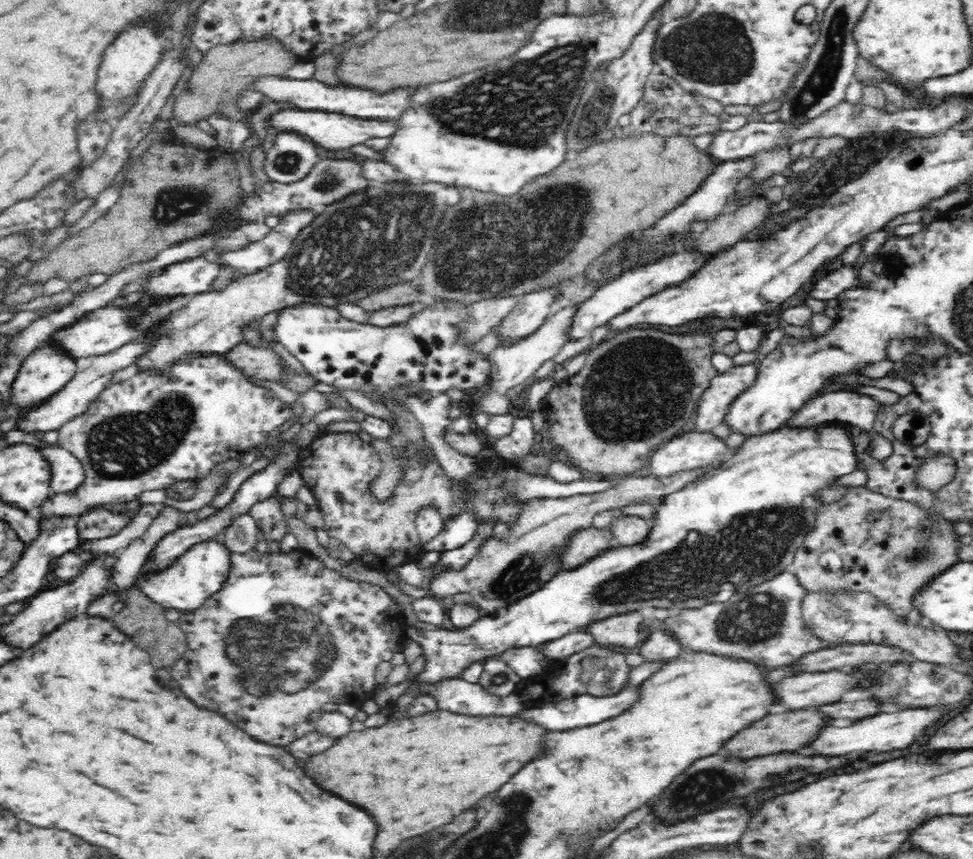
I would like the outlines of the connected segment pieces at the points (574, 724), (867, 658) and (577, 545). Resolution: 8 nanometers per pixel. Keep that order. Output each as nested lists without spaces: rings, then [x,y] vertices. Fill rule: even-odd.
[[[633,688],[622,689],[615,695],[608,696],[594,696],[591,694],[572,696],[560,699],[556,704],[546,704],[542,708],[532,707],[532,710],[522,710],[522,714],[518,714],[518,718],[526,720],[526,722],[532,722],[532,724],[538,724],[538,726],[542,726],[546,730],[554,730],[554,732],[570,730],[570,728],[580,728],[580,726],[590,726],[590,724],[602,722],[604,718],[620,714],[622,710],[632,706],[637,698],[636,692],[637,688]]]
[[[836,645],[806,652],[802,658],[790,662],[803,673],[827,672],[841,667],[856,667],[862,664],[892,664],[892,662],[914,662],[915,658],[900,649],[884,645]]]
[[[590,527],[584,530],[579,530],[578,533],[571,536],[567,547],[561,554],[561,568],[580,566],[582,562],[586,562],[588,558],[596,556],[597,552],[604,550],[605,547],[612,546],[612,533],[610,529],[595,529]]]

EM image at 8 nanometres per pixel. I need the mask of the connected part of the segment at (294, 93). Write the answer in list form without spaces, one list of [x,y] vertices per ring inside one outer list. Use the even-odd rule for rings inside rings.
[[[258,76],[252,80],[251,88],[262,93],[272,102],[290,103],[292,108],[312,111],[338,112],[348,116],[357,116],[368,120],[393,120],[400,116],[408,104],[412,90],[394,89],[385,93],[376,93],[358,87],[342,86],[332,87],[315,79],[290,80],[285,76]]]

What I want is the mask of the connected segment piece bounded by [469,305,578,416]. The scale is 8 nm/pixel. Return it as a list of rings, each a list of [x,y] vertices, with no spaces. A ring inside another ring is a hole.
[[[578,305],[562,306],[556,309],[546,318],[545,323],[537,332],[517,343],[496,347],[487,355],[488,360],[493,363],[494,371],[490,381],[486,384],[488,385],[488,390],[486,392],[483,389],[477,391],[475,398],[478,399],[478,402],[472,403],[473,401],[469,401],[472,416],[479,412],[486,412],[486,414],[491,415],[508,414],[506,392],[514,388],[514,386],[522,383],[529,384],[533,381],[533,375],[536,370],[544,362],[555,357],[560,349],[569,342],[567,329],[570,326],[570,320],[572,320],[576,308],[578,308]],[[481,391],[484,391],[484,394],[477,398]]]

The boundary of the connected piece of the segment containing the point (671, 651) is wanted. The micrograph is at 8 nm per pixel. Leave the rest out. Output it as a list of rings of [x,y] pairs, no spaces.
[[[660,629],[647,630],[646,640],[639,643],[640,656],[644,656],[646,662],[664,662],[680,656],[685,652],[680,643],[674,637]]]

